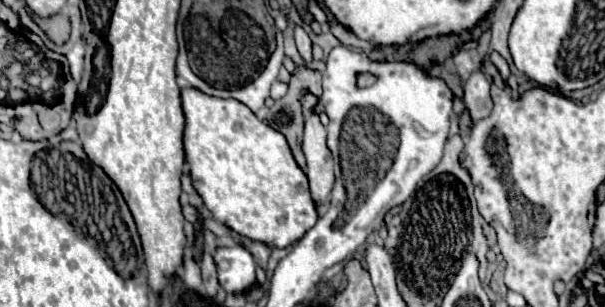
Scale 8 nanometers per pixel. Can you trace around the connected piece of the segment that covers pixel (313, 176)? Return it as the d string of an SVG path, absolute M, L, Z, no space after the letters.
M313 95L303 97L305 107L305 135L303 135L303 153L307 157L307 179L311 185L313 203L319 207L329 201L333 189L333 159L327 149L327 129L321 125L319 115L311 109L317 103Z

